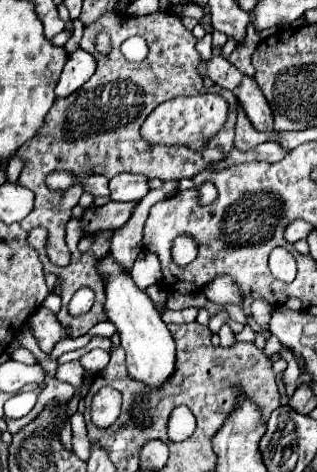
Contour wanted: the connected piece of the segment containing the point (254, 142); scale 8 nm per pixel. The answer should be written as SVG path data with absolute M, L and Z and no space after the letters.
M239 107L239 117L237 117L237 127L235 127L235 147L239 151L251 151L253 147L257 147L263 141L271 141L275 137L275 131L271 133L259 133L251 127L249 119L245 117L245 113Z

